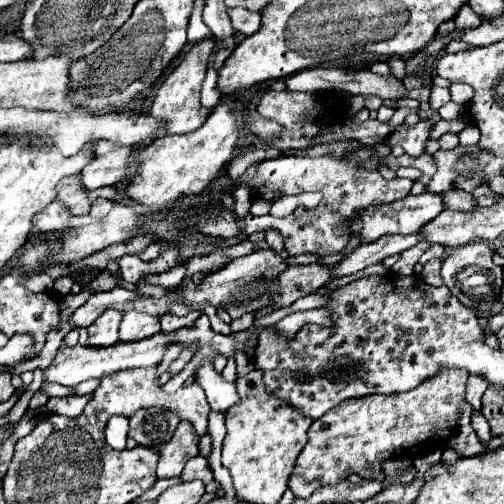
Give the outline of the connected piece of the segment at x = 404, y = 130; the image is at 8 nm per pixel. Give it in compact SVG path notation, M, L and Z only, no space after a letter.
M420 120L414 126L400 124L390 134L390 138L386 140L386 146L388 148L402 146L408 156L420 156L420 154L424 154L426 142L430 140L430 130L432 130L432 122L430 120Z

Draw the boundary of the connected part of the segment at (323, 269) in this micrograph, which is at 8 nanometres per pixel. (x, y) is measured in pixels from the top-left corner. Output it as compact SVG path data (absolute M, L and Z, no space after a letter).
M306 264L306 266L288 266L284 274L280 274L280 290L274 296L274 306L290 306L298 298L316 292L322 284L334 280L330 276L330 264Z

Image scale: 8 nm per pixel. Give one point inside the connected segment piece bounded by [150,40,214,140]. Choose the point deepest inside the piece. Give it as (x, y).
(177, 104)

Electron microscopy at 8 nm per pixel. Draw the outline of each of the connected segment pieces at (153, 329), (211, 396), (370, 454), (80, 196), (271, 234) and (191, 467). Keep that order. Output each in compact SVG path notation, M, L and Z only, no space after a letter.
M126 312L124 320L120 324L120 342L130 342L130 340L142 340L152 334L160 332L160 322L158 316L150 316L146 312Z
M212 362L204 364L198 372L196 372L196 382L204 388L208 404L212 410L218 412L226 412L230 406L238 404L240 396L236 392L236 384L234 382L226 382L212 366Z
M442 370L410 392L346 400L346 404L326 412L322 420L312 422L308 444L296 460L288 488L296 498L308 498L314 490L338 484L350 474L376 478L382 464L394 456L418 456L426 444L428 448L442 446L458 426L460 404L466 400L466 380L464 370Z
M80 172L62 178L58 182L56 192L58 192L58 200L62 200L74 216L82 216L82 214L90 212L92 202L86 196L86 192L82 190L82 174Z
M274 228L266 230L266 234L264 234L264 240L266 240L266 244L268 244L272 250L276 250L276 252L282 252L282 242L284 242L284 238L282 238L282 234L280 234L278 230L274 230Z
M196 456L196 458L188 460L186 468L184 468L184 470L182 470L182 474L180 474L180 480L182 480L182 482L190 482L190 480L202 480L204 484L210 484L214 478L212 478L212 472L210 472L210 468L208 468L206 458Z

